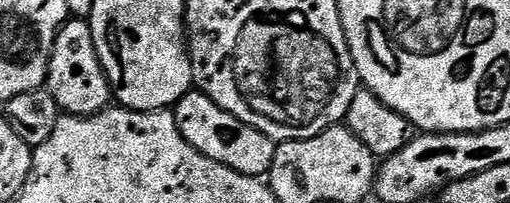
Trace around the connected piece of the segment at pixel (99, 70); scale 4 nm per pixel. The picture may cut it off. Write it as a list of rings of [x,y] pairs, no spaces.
[[[67,19],[60,27],[52,47],[46,85],[56,99],[59,110],[72,117],[91,117],[111,108],[112,94],[104,67],[96,55],[92,27],[86,19]]]

